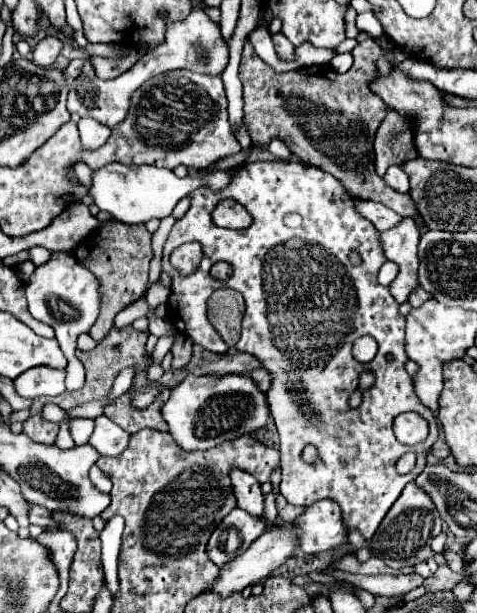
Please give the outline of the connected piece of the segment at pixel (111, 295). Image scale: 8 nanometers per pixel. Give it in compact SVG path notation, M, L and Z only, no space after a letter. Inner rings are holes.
M105 220L97 232L91 232L85 240L81 240L81 244L75 248L75 258L81 266L91 270L101 284L101 312L89 334L95 340L103 340L113 328L115 314L127 304L139 300L149 284L149 262L153 258L151 232L145 228L145 224L129 226L115 220Z

